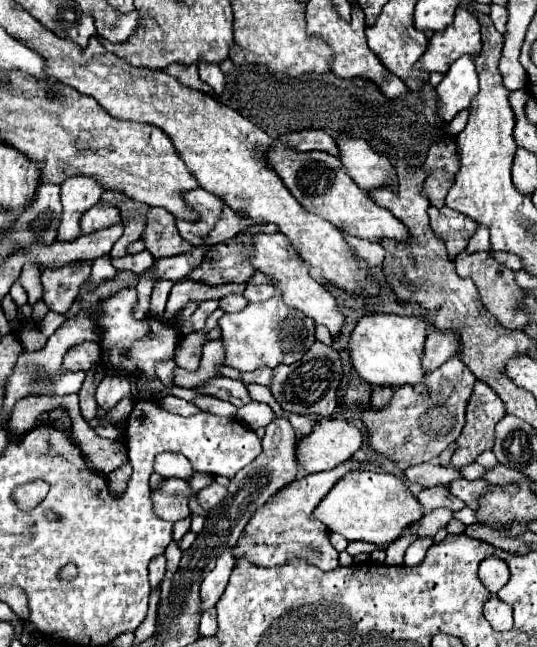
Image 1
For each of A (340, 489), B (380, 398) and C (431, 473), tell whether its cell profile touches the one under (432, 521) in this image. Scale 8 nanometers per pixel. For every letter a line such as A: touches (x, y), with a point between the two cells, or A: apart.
A: touches (417, 521)
B: apart
C: apart

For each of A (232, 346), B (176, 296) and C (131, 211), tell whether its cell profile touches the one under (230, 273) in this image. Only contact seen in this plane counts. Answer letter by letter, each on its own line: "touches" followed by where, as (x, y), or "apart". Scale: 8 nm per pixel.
A: apart
B: touches (215, 285)
C: apart

